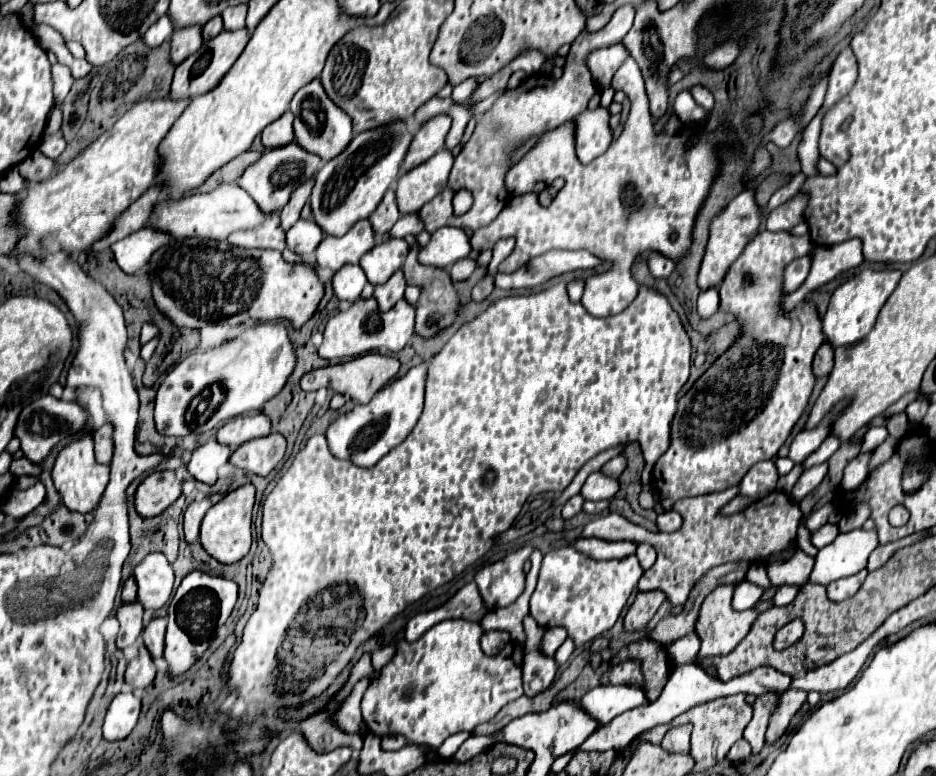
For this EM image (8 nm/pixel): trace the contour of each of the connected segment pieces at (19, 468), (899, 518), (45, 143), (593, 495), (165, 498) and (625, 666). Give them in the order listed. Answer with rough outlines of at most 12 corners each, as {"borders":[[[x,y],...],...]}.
{"borders":[[[26,458],[14,460],[10,470],[14,476],[38,476],[40,468],[28,464]],[[902,505],[889,513],[890,524],[901,527],[909,520],[910,514]],[[60,132],[42,136],[38,148],[56,160],[66,142]],[[592,472],[580,494],[584,500],[610,500],[618,480]],[[156,470],[136,490],[136,512],[162,514],[182,494],[172,470]],[[640,662],[608,668],[602,684],[642,686]]]}

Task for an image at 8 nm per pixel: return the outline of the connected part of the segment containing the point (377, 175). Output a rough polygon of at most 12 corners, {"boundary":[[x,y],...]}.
{"boundary":[[406,122],[354,136],[316,172],[330,236],[368,218],[412,142]]}

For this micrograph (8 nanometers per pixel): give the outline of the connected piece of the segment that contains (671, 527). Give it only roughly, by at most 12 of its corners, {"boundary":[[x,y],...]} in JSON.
{"boundary":[[662,512],[656,520],[660,532],[682,526],[678,512]]}

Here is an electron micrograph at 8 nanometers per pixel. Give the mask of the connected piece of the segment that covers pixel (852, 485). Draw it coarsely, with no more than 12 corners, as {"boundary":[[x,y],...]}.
{"boundary":[[870,454],[856,456],[844,470],[842,486],[856,490],[866,480]]}

